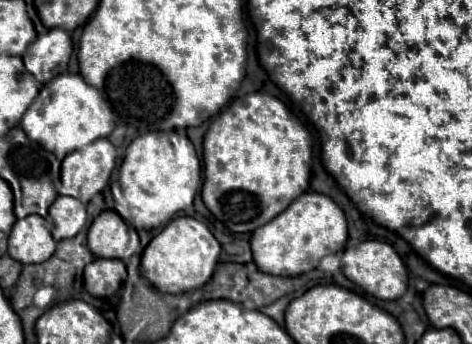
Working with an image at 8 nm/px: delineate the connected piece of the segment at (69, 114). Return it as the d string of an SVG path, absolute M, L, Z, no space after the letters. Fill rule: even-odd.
M64 72L42 86L40 94L22 116L20 126L30 140L38 142L44 150L62 160L66 154L90 144L92 140L106 138L114 130L114 118L96 88L86 84L80 74Z

